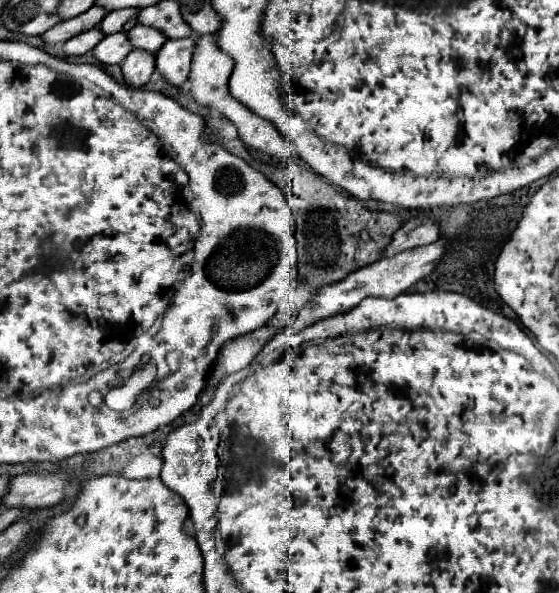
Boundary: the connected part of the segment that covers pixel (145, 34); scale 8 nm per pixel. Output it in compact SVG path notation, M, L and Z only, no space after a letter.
M135 25L133 29L129 29L127 39L135 49L143 49L149 53L157 53L157 49L161 49L161 45L167 41L163 33L159 33L157 29L147 29L145 25Z

